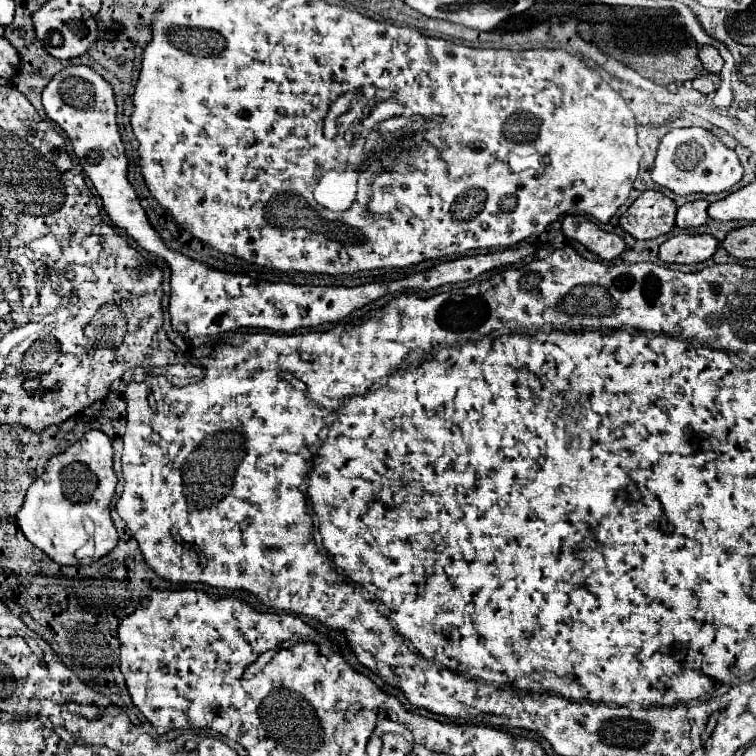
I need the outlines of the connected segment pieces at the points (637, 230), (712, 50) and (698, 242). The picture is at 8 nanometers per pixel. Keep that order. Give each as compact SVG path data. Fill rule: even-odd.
M645 191L621 215L619 225L635 239L655 239L675 227L677 203L661 191Z
M705 45L699 49L699 59L703 63L703 67L709 71L709 73L719 73L723 69L723 59L717 51L717 47L711 47L711 45Z
M675 235L659 247L659 259L663 263L693 265L709 259L717 249L713 235Z

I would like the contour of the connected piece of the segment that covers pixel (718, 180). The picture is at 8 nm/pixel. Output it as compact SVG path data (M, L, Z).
M687 127L671 129L661 139L651 177L657 185L667 187L677 195L723 193L741 181L743 167L737 159L737 153L725 147L713 133L705 133L701 127Z

